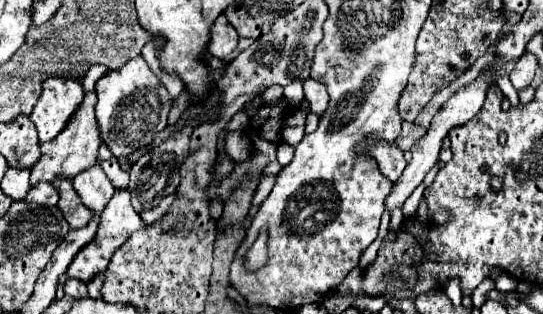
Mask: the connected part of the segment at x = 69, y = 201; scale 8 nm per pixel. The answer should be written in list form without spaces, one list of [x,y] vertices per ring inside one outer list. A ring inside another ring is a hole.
[[[52,181],[52,185],[58,189],[60,193],[60,201],[58,207],[64,213],[64,219],[68,221],[68,225],[72,229],[80,229],[84,227],[90,219],[92,219],[92,211],[88,211],[88,207],[80,201],[78,193],[74,191],[72,181]]]

